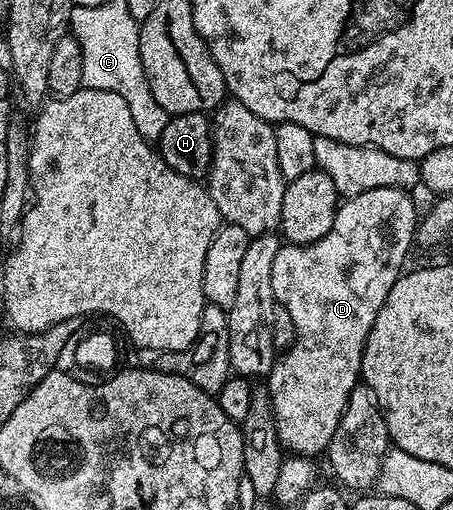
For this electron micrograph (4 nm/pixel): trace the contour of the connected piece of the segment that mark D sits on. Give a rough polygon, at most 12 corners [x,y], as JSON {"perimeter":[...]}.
{"perimeter":[[400,186],[283,244],[297,335],[267,376],[290,455],[324,455],[415,246]]}

